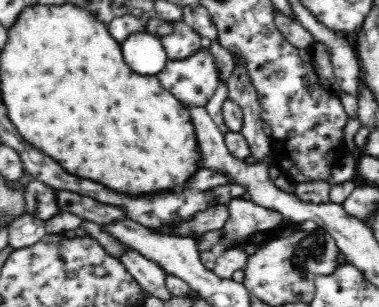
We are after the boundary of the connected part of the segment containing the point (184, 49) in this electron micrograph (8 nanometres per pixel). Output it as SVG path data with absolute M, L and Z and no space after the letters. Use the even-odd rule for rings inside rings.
M146 17L146 29L162 42L170 60L190 57L206 43L204 38L183 20L165 22L158 17Z

